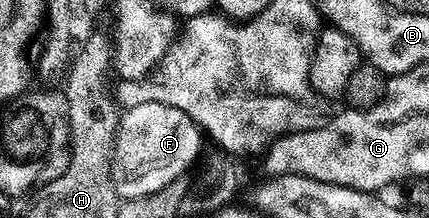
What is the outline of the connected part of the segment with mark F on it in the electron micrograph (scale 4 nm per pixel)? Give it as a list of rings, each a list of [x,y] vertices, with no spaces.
[[[148,102],[125,110],[119,116],[110,154],[110,181],[119,198],[160,191],[160,187],[183,176],[198,155],[198,137],[200,130],[194,120],[176,107]]]

